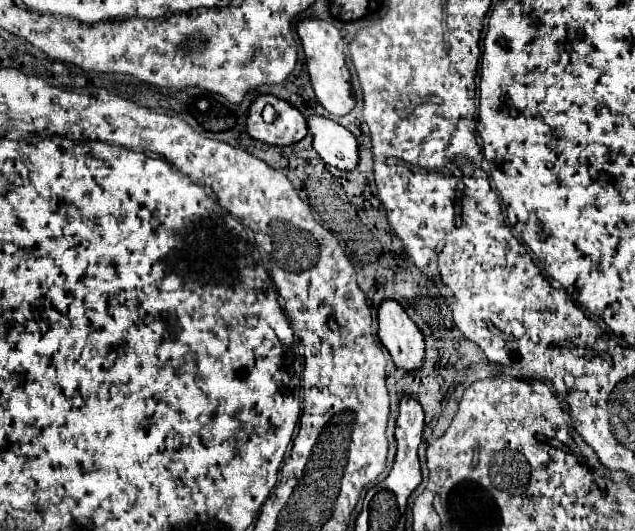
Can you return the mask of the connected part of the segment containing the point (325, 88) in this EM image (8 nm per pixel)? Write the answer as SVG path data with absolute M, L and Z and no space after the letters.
M310 17L298 23L296 33L302 41L302 47L306 53L306 67L308 67L310 81L312 81L312 87L314 87L314 93L320 105L334 115L350 113L350 109L354 107L354 95L350 89L350 71L346 67L344 41L342 41L340 31L330 21Z

